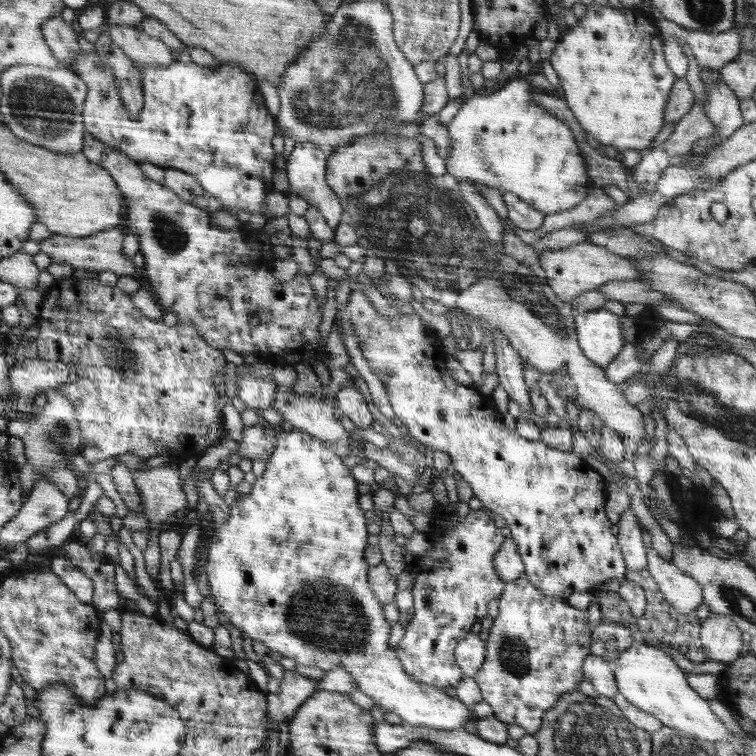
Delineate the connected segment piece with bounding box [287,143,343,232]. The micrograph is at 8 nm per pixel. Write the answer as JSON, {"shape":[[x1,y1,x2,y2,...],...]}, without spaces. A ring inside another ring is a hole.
{"shape":[[296,143,287,159,287,177,294,194,300,196,300,198,304,198,309,206,316,207,325,216,326,222,335,232,335,228,338,226,340,218,342,218,343,203,331,188,331,185,325,181,327,159,328,154,320,146,308,143]]}

